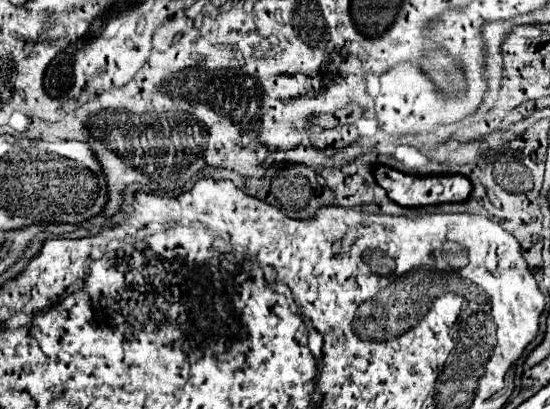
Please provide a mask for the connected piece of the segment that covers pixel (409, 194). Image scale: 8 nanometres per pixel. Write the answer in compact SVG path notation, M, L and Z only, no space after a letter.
M375 165L373 175L377 183L387 191L387 197L403 207L419 207L419 205L437 205L451 201L465 201L471 193L471 183L463 175L407 175L387 165Z

